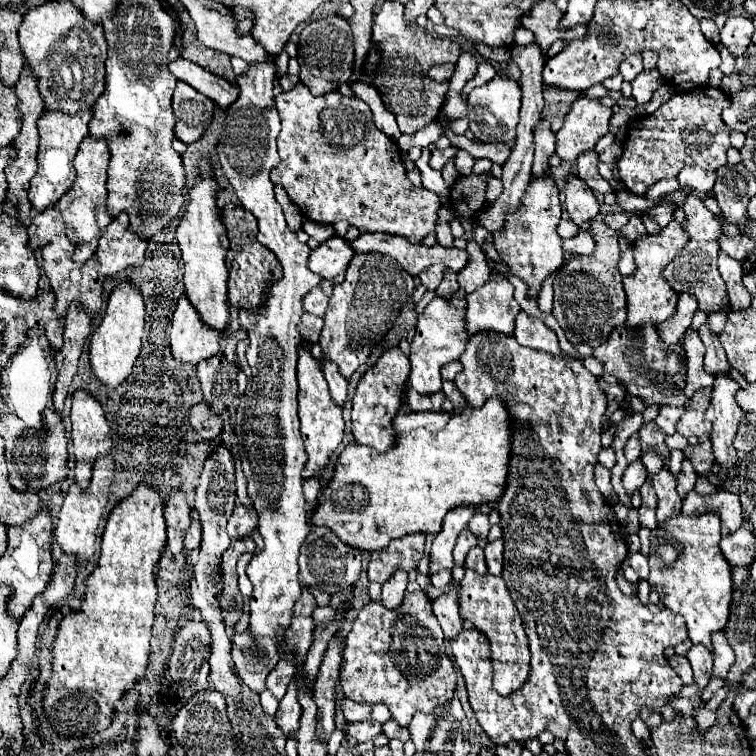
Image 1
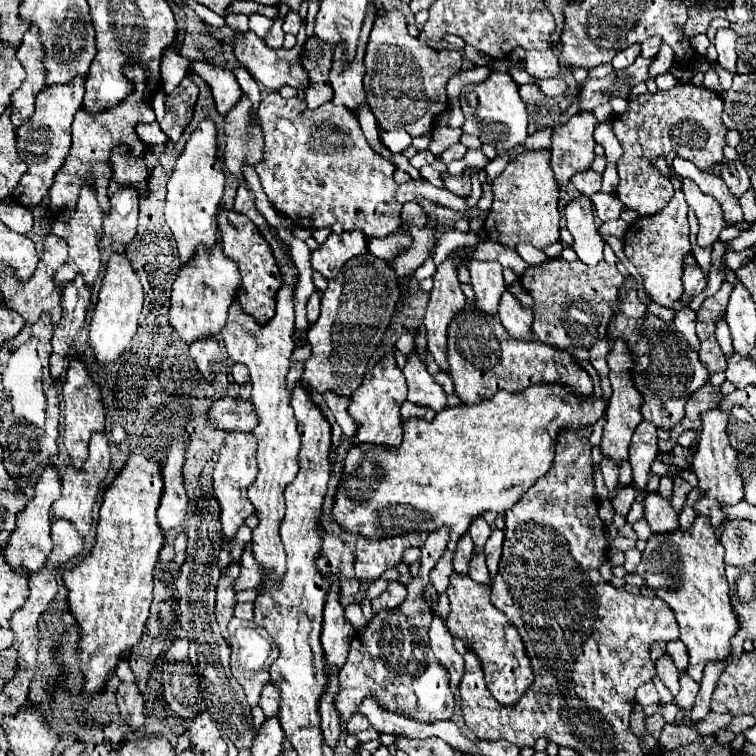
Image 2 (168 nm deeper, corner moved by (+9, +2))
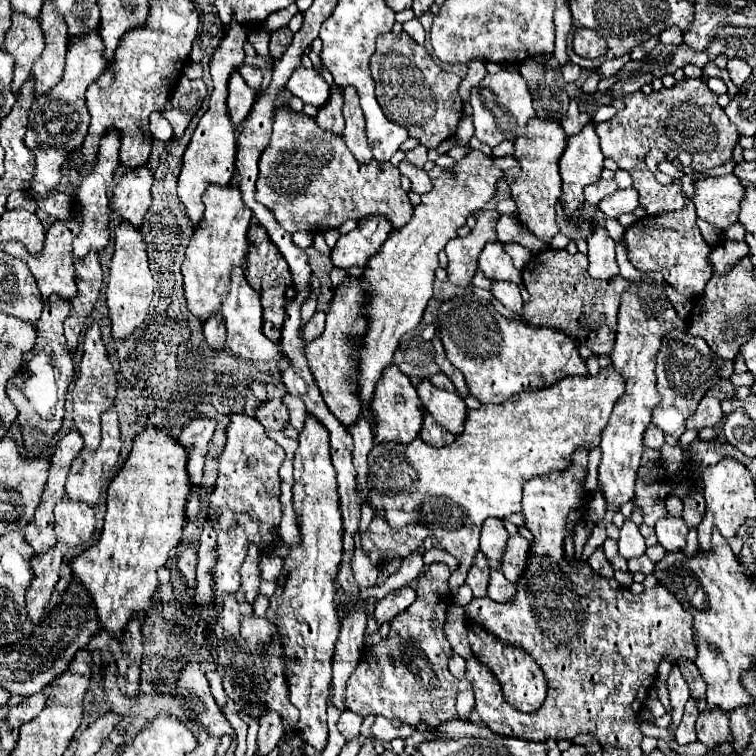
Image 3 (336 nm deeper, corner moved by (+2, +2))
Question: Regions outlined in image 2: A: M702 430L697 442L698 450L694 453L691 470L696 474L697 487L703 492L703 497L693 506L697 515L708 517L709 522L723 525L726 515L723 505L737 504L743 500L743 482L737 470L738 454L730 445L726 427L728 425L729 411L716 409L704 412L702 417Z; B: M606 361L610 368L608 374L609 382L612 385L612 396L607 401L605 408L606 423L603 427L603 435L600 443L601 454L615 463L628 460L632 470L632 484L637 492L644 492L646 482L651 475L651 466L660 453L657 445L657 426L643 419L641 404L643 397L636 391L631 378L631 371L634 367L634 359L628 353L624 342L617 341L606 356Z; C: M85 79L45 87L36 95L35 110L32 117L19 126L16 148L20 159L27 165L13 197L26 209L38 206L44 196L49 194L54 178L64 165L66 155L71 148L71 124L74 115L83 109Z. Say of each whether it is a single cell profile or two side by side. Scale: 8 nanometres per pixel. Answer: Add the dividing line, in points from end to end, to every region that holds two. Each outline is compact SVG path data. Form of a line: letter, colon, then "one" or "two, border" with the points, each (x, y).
A: one
B: two, border (643, 419), (633, 429), (627, 459)
C: one

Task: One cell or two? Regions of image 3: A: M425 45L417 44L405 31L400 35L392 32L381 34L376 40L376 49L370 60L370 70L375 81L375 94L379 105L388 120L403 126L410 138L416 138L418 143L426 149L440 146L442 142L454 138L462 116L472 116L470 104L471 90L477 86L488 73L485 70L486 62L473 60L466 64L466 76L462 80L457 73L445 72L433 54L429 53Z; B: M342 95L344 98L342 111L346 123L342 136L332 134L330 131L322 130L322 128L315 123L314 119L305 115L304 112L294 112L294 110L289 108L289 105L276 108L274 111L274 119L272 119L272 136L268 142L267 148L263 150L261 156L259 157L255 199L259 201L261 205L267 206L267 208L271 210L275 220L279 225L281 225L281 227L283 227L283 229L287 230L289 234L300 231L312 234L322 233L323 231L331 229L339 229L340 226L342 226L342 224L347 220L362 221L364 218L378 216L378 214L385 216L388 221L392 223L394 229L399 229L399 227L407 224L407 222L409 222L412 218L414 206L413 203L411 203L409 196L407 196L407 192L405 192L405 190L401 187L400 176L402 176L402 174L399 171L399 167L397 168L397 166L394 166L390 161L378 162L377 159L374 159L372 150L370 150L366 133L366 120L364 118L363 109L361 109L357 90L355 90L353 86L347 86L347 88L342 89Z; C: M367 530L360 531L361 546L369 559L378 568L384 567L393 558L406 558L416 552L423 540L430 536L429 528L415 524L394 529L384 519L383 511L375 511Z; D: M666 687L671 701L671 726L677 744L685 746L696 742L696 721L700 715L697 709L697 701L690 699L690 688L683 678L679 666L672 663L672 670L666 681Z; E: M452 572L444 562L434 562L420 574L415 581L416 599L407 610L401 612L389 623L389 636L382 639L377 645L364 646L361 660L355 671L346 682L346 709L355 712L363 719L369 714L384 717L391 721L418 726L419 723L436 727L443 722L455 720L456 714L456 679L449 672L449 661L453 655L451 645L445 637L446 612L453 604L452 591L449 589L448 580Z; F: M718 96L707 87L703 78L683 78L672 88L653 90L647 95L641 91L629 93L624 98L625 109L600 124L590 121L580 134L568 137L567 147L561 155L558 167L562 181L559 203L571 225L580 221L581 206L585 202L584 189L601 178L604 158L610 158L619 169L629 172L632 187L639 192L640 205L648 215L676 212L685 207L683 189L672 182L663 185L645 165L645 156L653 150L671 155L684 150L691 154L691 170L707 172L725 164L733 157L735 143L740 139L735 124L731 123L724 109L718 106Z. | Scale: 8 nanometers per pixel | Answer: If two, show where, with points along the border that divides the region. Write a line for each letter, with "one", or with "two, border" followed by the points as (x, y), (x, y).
A: two, border (462, 80), (459, 85), (459, 95), (464, 114)
B: two, border (342, 136), (343, 143), (359, 162), (365, 163), (373, 159)
C: one
D: two, border (689, 698), (685, 702), (683, 713), (676, 729)
E: one
F: two, border (594, 123), (594, 130), (598, 136), (600, 150), (604, 157)

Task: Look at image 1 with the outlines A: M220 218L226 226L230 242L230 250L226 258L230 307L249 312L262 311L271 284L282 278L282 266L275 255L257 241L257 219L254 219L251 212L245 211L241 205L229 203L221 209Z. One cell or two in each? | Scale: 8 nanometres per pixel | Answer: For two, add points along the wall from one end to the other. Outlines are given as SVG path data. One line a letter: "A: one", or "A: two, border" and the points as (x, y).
A: one

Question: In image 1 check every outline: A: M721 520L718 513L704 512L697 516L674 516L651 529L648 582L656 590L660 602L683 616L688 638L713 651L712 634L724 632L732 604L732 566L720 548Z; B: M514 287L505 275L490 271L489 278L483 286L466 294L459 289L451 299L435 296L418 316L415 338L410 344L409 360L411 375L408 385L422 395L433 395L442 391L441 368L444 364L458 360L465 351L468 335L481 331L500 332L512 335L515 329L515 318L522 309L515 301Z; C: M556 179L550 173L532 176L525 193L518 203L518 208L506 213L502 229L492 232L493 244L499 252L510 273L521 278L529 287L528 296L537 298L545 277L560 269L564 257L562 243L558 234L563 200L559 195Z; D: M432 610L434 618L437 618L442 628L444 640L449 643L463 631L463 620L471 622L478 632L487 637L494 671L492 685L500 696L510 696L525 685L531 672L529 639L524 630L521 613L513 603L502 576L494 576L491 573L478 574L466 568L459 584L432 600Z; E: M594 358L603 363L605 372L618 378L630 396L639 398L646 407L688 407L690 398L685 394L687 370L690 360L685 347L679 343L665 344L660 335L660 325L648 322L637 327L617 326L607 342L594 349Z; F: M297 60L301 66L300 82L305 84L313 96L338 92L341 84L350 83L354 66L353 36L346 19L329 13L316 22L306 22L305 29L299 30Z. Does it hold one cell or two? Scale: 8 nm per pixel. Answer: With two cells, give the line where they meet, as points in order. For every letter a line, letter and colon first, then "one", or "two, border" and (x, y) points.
A: one
B: two, border (466, 294), (463, 321), (468, 334)
C: one
D: two, border (459, 584), (457, 602), (459, 614), (463, 619)
E: one
F: one

